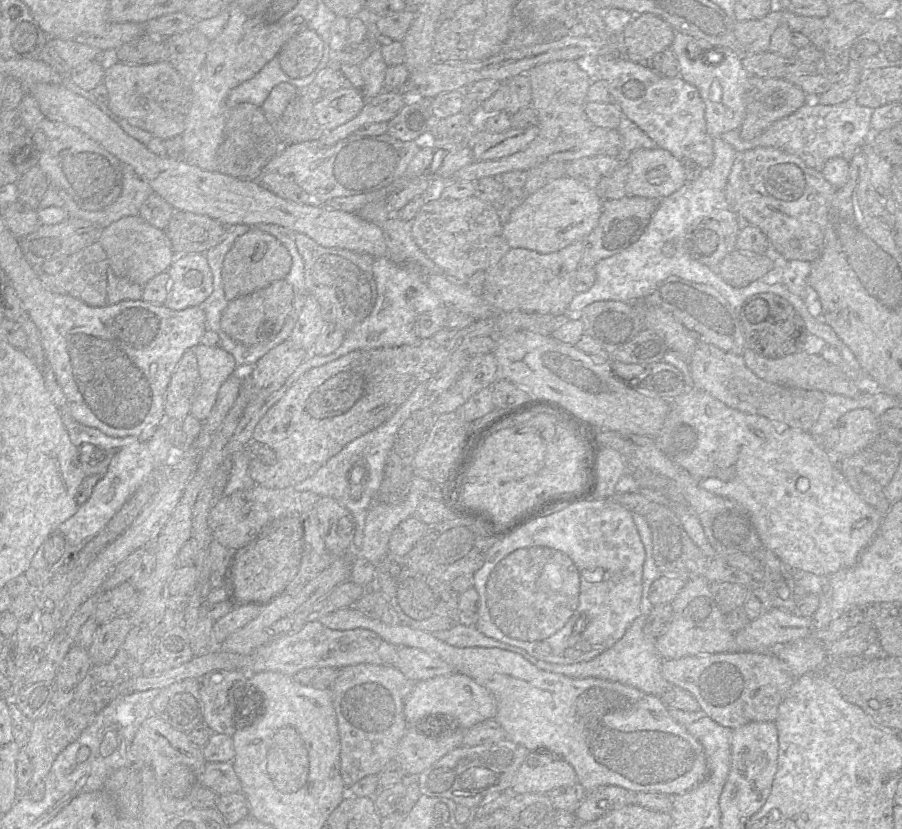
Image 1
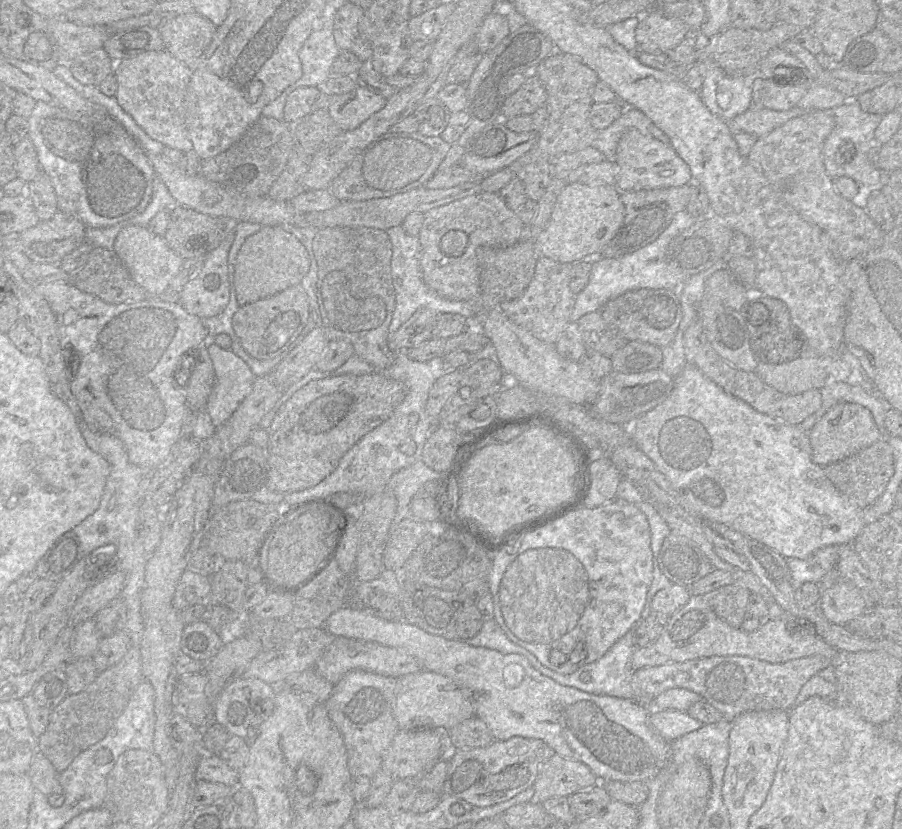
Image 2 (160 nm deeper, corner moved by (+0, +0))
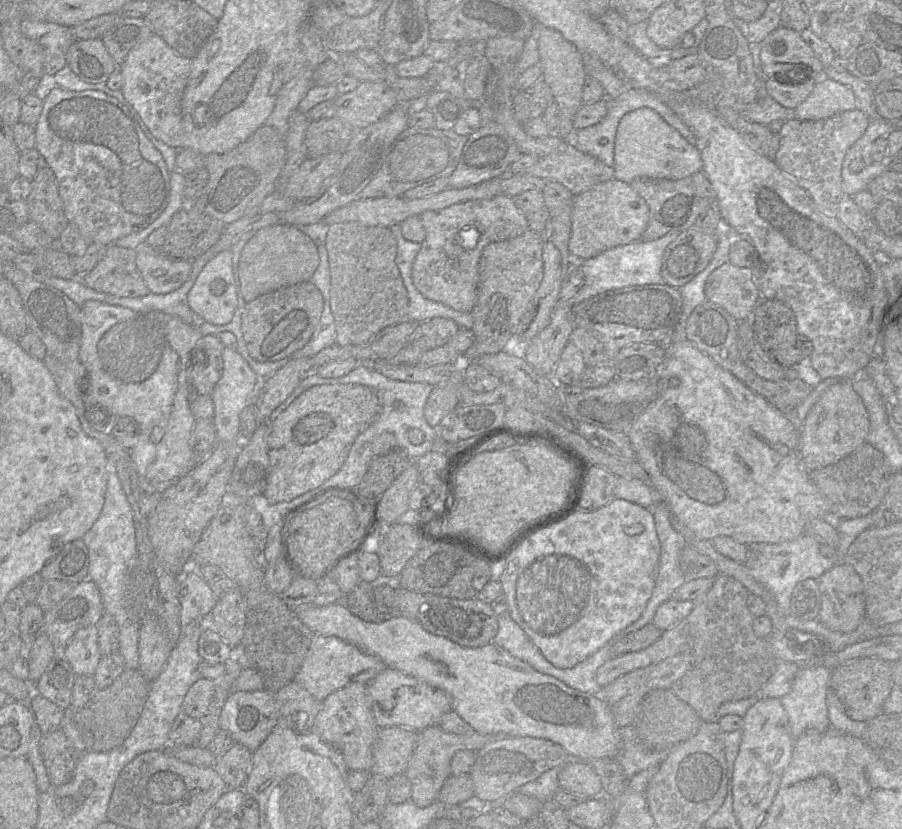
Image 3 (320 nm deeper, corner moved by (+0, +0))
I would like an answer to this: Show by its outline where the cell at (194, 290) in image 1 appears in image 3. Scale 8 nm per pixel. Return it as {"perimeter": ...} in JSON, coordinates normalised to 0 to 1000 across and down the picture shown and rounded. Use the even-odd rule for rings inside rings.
{"perimeter":[[[256,302],[244,304],[226,321],[210,351],[207,362],[210,370],[222,387],[248,392],[257,386],[264,361],[258,334]]]}

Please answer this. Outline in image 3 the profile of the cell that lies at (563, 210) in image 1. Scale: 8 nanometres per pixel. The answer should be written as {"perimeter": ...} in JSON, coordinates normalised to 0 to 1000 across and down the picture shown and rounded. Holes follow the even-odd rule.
{"perimeter":[[[682,215],[635,238],[631,304],[637,315],[649,315],[677,299],[711,290],[720,265],[720,251],[698,222]]]}

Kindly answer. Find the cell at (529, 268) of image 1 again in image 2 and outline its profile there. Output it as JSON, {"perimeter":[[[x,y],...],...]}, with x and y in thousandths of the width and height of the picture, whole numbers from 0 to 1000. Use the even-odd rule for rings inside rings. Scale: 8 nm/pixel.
{"perimeter":[[[598,309],[592,333],[580,355],[570,362],[558,364],[553,373],[568,388],[586,399],[595,409],[615,416],[632,390],[637,368],[639,356],[631,345],[634,323],[634,318],[620,317],[604,309]]]}

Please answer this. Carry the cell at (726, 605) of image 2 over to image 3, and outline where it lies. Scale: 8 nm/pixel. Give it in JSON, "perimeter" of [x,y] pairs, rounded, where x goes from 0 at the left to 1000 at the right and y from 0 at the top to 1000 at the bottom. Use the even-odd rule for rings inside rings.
{"perimeter":[[[797,692],[789,708],[768,725],[769,733],[762,744],[767,770],[769,802],[745,826],[744,831],[780,871],[796,870],[795,859],[805,847],[841,838],[845,828],[859,811],[861,794],[855,786],[850,770],[841,770],[835,761],[837,743],[828,732],[830,717],[830,713],[818,700]]]}

